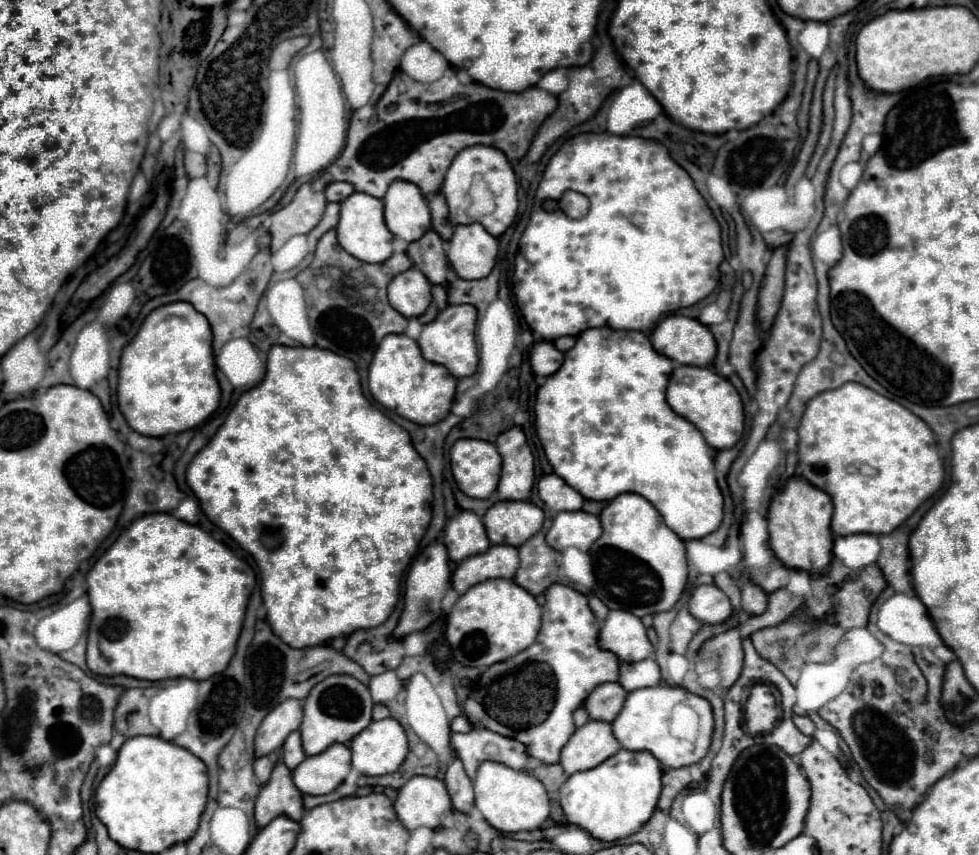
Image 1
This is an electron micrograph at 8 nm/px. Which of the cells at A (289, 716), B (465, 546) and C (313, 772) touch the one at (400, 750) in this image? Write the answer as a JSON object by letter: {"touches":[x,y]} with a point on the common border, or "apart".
{"A":"apart","B":"apart","C":{"touches":[350,756]}}

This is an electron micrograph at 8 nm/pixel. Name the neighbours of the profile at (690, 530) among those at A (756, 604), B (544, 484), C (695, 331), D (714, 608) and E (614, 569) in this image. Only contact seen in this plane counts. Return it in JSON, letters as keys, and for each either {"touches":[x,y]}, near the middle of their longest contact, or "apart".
{"A":"apart","B":{"touches":[569,485]},"C":{"touches":[659,353]},"D":"apart","E":{"touches":[654,507]}}

